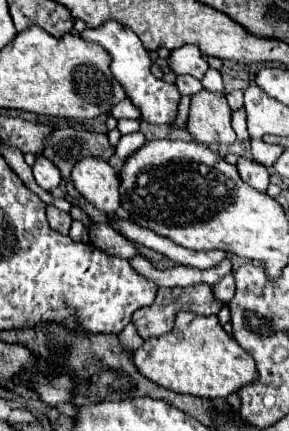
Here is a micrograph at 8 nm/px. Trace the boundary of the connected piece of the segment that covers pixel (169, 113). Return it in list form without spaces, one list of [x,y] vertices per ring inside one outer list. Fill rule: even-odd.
[[[106,21],[106,23],[102,23],[102,27],[84,29],[80,33],[80,37],[86,41],[100,43],[112,55],[112,65],[110,65],[112,75],[122,83],[128,99],[142,111],[144,121],[154,123],[154,125],[170,125],[174,121],[176,111],[178,111],[178,101],[180,101],[178,87],[174,83],[164,83],[162,79],[152,75],[152,71],[150,71],[152,61],[148,57],[148,51],[144,49],[142,41],[138,39],[138,35],[132,29],[128,29],[116,21]]]

